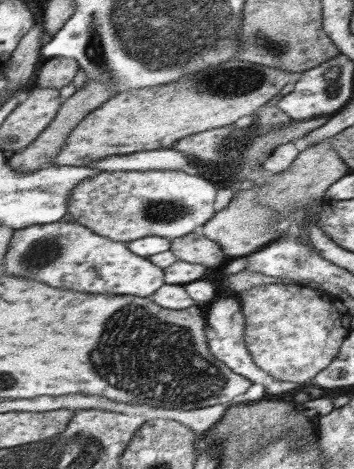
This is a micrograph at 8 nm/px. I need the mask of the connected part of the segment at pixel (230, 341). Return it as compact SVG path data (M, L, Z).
M219 297L215 303L205 305L209 309L207 311L207 341L209 342L210 352L214 354L221 363L224 363L230 370L240 376L246 377L252 384L263 384L266 397L273 397L291 389L293 391L297 384L293 382L279 381L278 379L267 376L262 369L251 359L245 344L243 343L243 328L245 328L245 320L239 302L235 298Z

